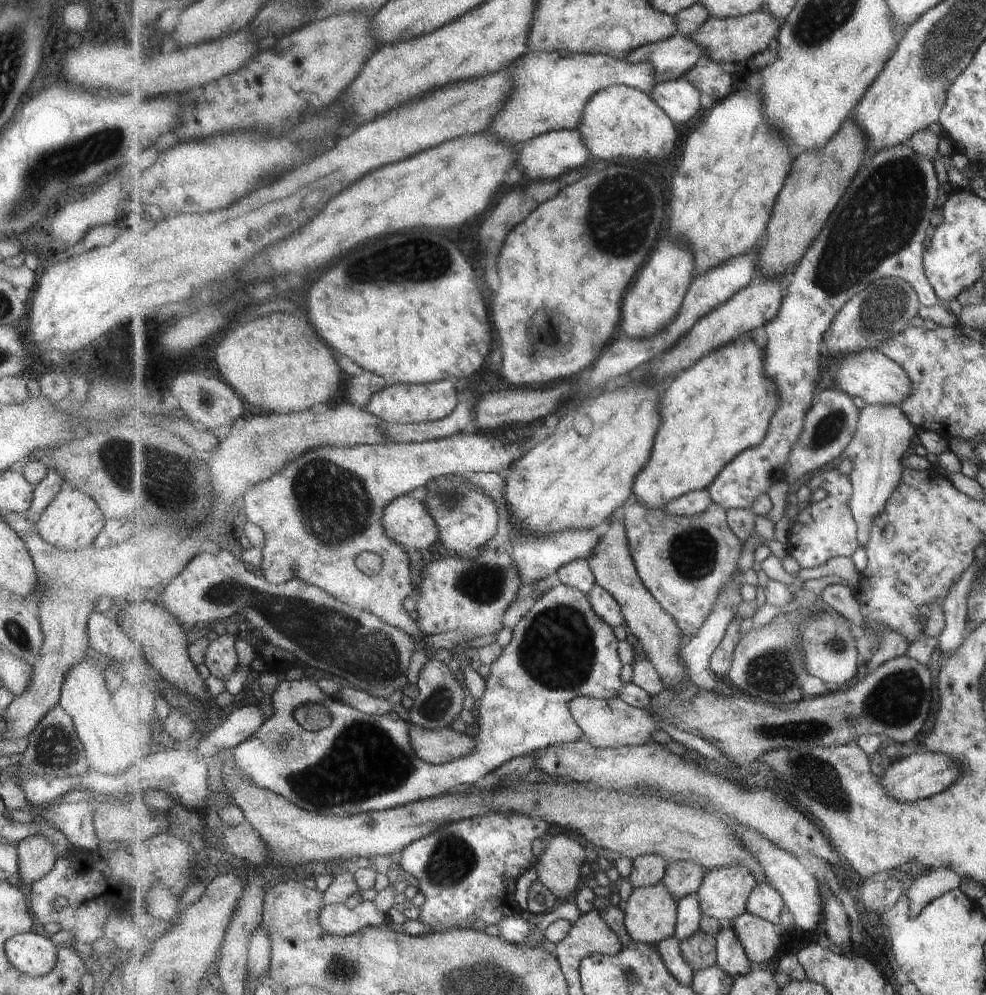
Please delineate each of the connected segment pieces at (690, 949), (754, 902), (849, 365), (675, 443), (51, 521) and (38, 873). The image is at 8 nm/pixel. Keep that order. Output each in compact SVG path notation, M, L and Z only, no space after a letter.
M700 930L690 939L681 941L680 947L682 955L695 973L718 964L717 939L711 933Z
M763 879L750 894L747 903L748 912L773 924L781 924L781 912L785 901L781 893Z
M877 349L847 355L841 363L833 364L833 375L830 378L837 388L851 396L861 397L867 405L900 406L914 391L914 381L909 373L897 361Z
M745 336L743 340L733 342L725 345L721 349L717 349L712 353L709 353L705 358L697 361L697 364L693 364L688 369L681 371L677 377L669 377L661 386L661 416L662 424L659 427L658 434L655 439L654 450L652 452L650 462L647 466L638 474L638 478L634 482L634 495L638 499L638 502L648 509L661 509L664 510L666 504L669 504L672 500L678 499L687 493L700 490L708 490L708 488L714 483L714 480L718 478L721 471L737 456L741 455L743 451L746 451L751 447L758 447L767 436L767 432L770 431L770 420L773 419L774 414L781 407L781 400L778 398L778 386L774 384L774 381L770 380L769 374L765 368L765 347L764 340L751 339L749 336Z
M66 486L57 491L53 500L42 510L35 526L43 542L58 549L74 551L91 545L105 521L99 507L89 498L89 495Z
M28 836L16 842L17 874L15 879L24 886L31 886L43 875L49 874L57 856L52 844L38 836Z

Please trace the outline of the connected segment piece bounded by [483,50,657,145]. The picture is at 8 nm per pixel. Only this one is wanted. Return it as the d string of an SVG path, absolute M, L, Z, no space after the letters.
M567 50L553 52L529 51L524 57L514 60L514 88L513 94L506 100L506 107L498 112L497 119L490 124L485 134L494 135L511 145L521 145L534 139L536 136L565 129L577 130L582 122L583 113L587 103L599 91L605 90L613 85L627 85L647 94L654 90L657 84L654 81L654 68L651 63L635 64L625 60L624 57L617 57L615 54L591 55L589 53L572 53Z

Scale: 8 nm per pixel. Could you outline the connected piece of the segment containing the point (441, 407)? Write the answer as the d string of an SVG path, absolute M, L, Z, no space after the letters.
M449 379L431 384L389 384L371 397L365 407L383 422L399 424L430 423L443 420L457 408L457 387Z

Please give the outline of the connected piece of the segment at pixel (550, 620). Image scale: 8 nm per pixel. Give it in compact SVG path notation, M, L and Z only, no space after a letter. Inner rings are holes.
M563 584L552 588L519 621L518 626L513 628L511 642L504 648L499 660L490 667L487 690L476 705L478 716L475 722L479 726L476 747L466 757L444 765L429 764L411 748L410 723L403 721L395 711L386 715L368 715L336 695L325 694L315 681L303 678L278 683L271 701L274 713L254 737L233 749L237 762L257 786L272 790L306 811L338 817L383 812L415 801L437 798L451 791L473 789L479 780L514 758L547 752L549 747L585 738L571 712L570 702L582 696L614 699L625 685L622 679L624 664L619 658L619 640L613 628L595 612L588 595ZM309 703L324 704L328 708L329 728L308 731L297 722L294 712Z

